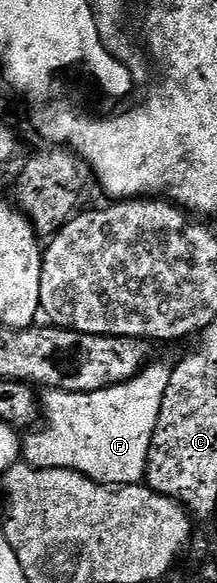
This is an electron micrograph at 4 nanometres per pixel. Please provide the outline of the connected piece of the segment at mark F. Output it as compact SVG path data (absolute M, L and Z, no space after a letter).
M156 362L147 365L132 380L109 386L107 390L64 392L47 389L41 395L40 410L50 427L39 425L34 428L39 430L31 429L31 434L21 439L21 461L37 470L74 470L102 486L139 485L146 477L148 452L170 379L171 367Z

